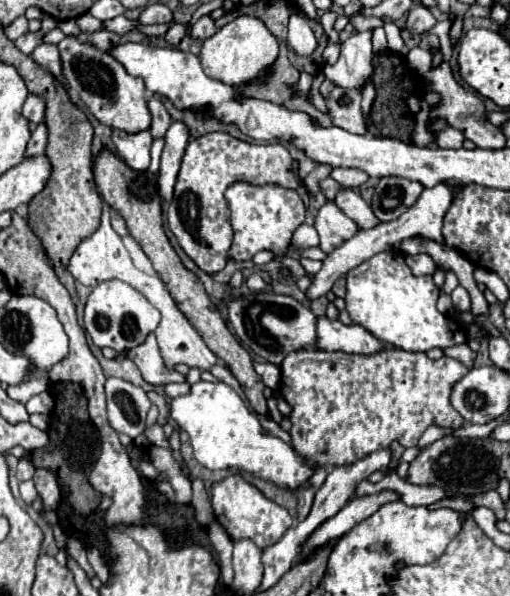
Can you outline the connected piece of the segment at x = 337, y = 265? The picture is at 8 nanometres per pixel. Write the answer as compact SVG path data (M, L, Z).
M439 183L435 187L429 187L429 189L423 189L421 197L415 201L413 207L409 207L399 219L395 221L387 221L387 223L379 223L375 225L373 229L367 229L367 231L359 231L355 237L351 237L349 241L345 241L343 245L339 245L331 255L327 255L327 259L323 261L323 267L321 271L315 275L311 287L307 289L307 297L309 299L317 299L317 297L323 297L331 287L333 283L343 277L345 273L349 273L351 269L355 269L357 265L361 265L363 261L371 259L373 255L381 253L381 251L387 251L387 249L399 249L399 243L403 239L409 239L409 237L415 237L415 235L423 235L431 241L437 241L437 243L443 243L443 235L441 235L441 225L443 225L443 217L449 209L453 201L453 187L447 185L447 183Z

